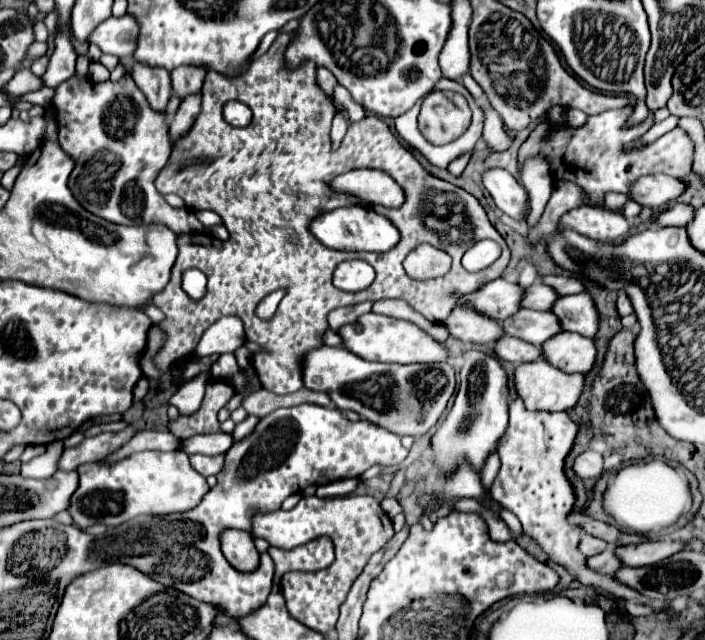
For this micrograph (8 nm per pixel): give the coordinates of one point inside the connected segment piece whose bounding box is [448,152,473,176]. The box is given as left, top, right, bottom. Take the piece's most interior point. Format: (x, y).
(457, 167)

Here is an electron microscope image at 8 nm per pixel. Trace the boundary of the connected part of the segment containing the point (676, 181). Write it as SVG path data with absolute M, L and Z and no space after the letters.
M650 174L642 176L630 190L630 198L646 208L660 208L688 190L684 178L674 178L668 174Z

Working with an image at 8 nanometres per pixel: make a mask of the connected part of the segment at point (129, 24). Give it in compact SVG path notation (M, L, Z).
M126 12L120 18L110 16L108 20L104 20L92 32L90 42L98 44L102 52L114 54L120 60L124 60L132 56L132 50L136 50L138 30L140 30L140 24L136 22L136 18L132 18L132 14Z

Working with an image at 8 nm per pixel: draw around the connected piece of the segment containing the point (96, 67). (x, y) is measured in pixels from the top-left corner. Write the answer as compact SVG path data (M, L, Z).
M92 62L88 74L90 74L90 78L92 78L94 82L102 82L102 80L108 80L108 78L110 78L110 70L104 68L100 62Z

